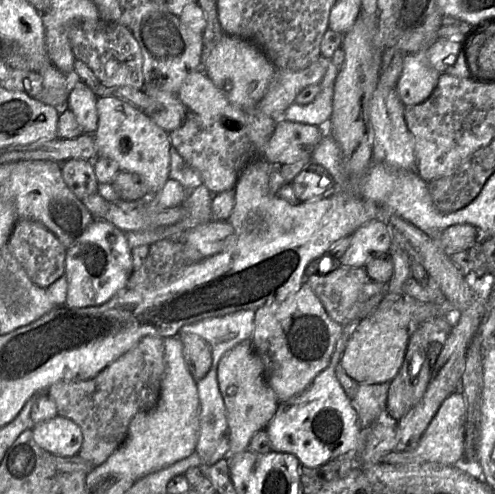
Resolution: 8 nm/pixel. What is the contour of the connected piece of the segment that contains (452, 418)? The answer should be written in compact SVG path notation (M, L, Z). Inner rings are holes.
M460 391L450 394L442 402L415 449L400 452L390 451L381 458L380 463L405 464L429 461L454 465L464 457L467 408L467 402Z

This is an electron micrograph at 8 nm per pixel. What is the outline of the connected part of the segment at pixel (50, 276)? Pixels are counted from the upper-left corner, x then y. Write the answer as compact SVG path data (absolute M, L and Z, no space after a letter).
M17 219L7 247L21 264L31 281L46 289L65 274L66 248L43 224L30 219Z

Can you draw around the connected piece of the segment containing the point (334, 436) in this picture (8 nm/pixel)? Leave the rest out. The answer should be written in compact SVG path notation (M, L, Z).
M327 367L309 387L292 399L279 403L265 430L271 451L291 453L302 467L315 468L355 449L361 428L356 411L335 375L335 367Z

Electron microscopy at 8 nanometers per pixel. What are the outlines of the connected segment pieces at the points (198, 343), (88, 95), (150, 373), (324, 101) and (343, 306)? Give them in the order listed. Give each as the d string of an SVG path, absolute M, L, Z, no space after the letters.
M180 334L178 336L183 345L185 362L197 382L207 374L211 367L211 346L197 335Z
M75 76L69 93L68 108L74 113L86 134L94 134L97 129L97 100L93 90Z
M145 336L94 377L78 381L61 381L48 388L47 394L55 402L58 415L74 421L81 428L83 442L78 452L81 458L95 467L102 465L125 440L131 419L137 413L156 405L165 372L164 354L164 338Z
M330 63L329 68L318 83L320 90L314 100L306 105L291 104L285 110L282 119L318 127L326 126L332 114L334 83L338 71Z
M343 265L326 275L305 278L329 317L343 327L359 322L358 297L370 280L364 267Z

